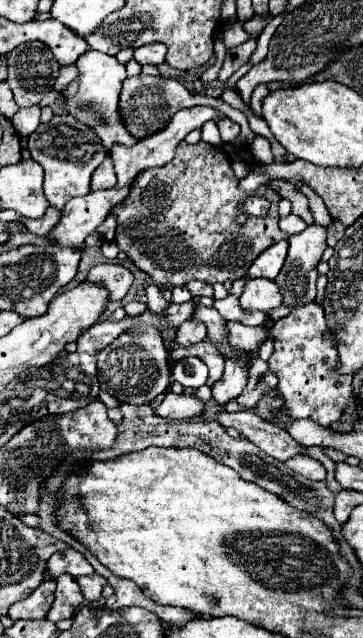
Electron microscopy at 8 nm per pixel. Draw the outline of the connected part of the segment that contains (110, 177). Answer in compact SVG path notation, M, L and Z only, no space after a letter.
M105 159L105 163L101 167L97 167L97 171L93 173L93 181L91 181L91 191L97 189L111 189L115 187L115 171L113 171L113 161Z

